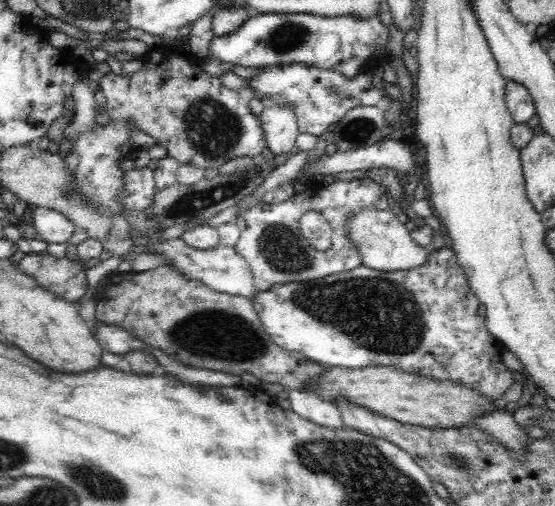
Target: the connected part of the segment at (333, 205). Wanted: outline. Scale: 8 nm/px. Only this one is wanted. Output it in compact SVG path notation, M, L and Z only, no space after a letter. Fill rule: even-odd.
M364 178L354 181L311 183L306 190L297 191L288 200L268 204L259 202L235 219L240 229L240 238L234 250L242 255L251 270L255 293L268 290L275 284L311 282L337 272L351 271L362 265L356 245L350 241L346 231L347 219L367 207L391 211L389 190L375 181ZM318 211L331 224L331 245L325 251L315 249L304 237L300 219L305 213Z

